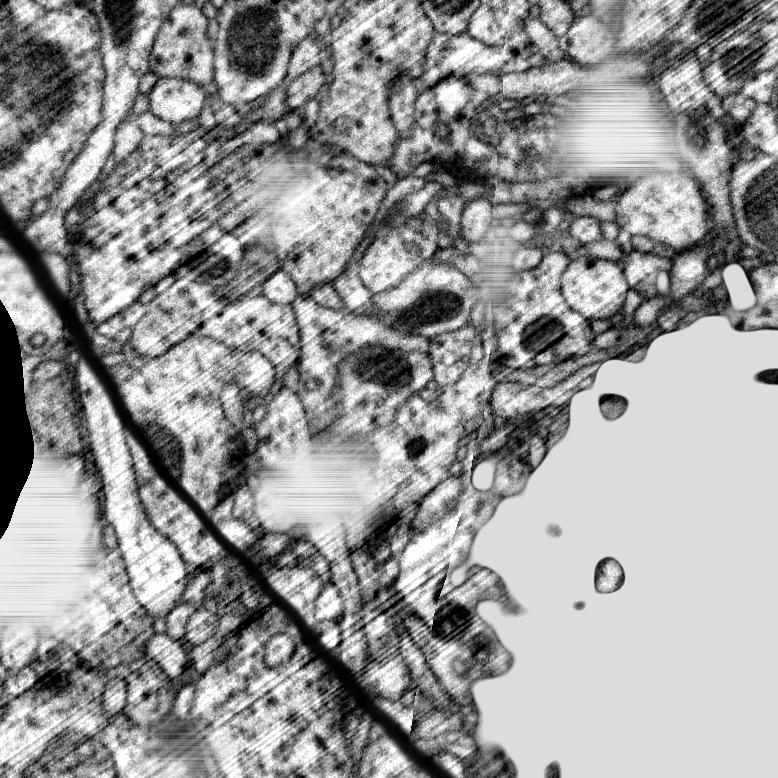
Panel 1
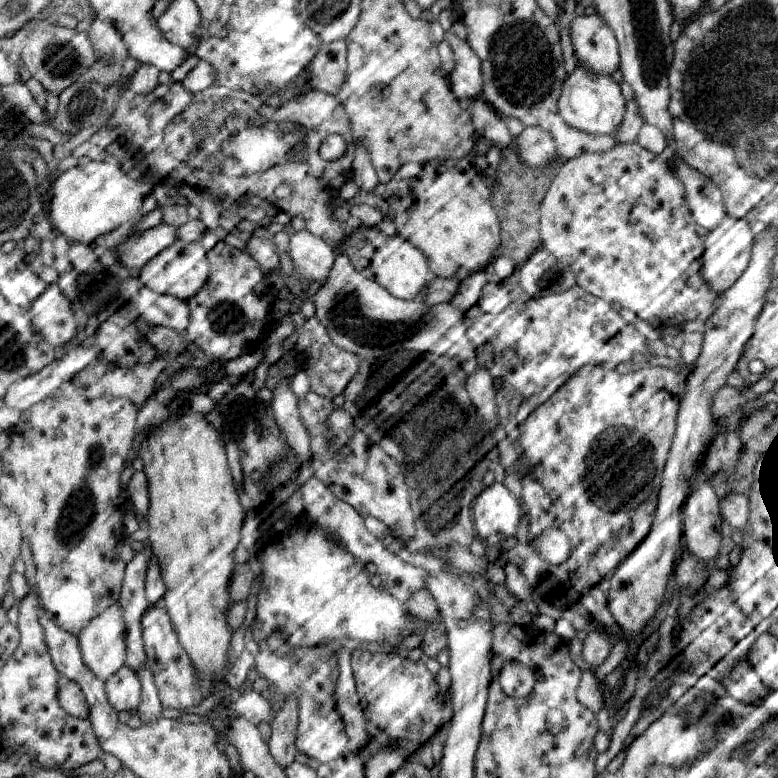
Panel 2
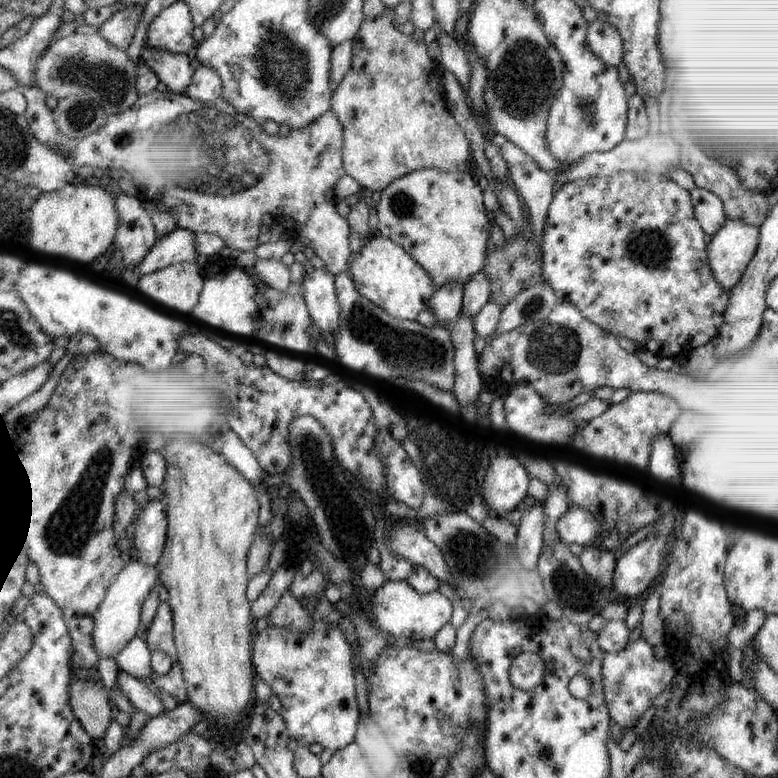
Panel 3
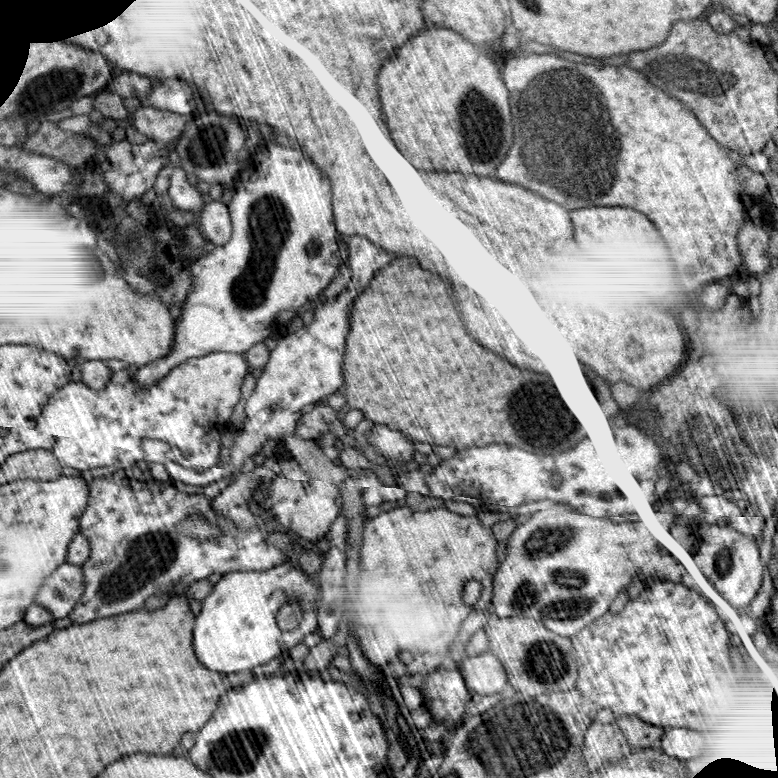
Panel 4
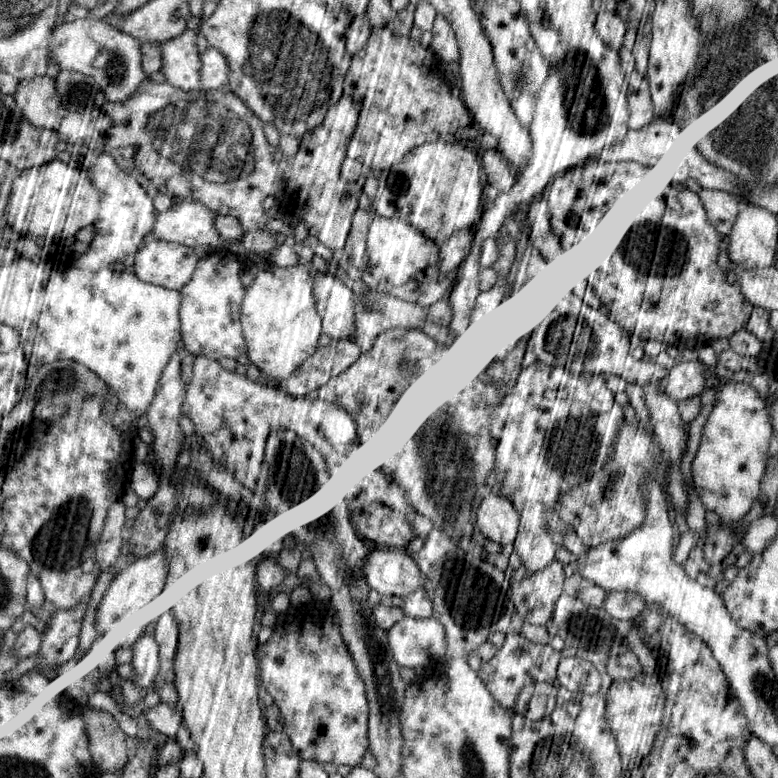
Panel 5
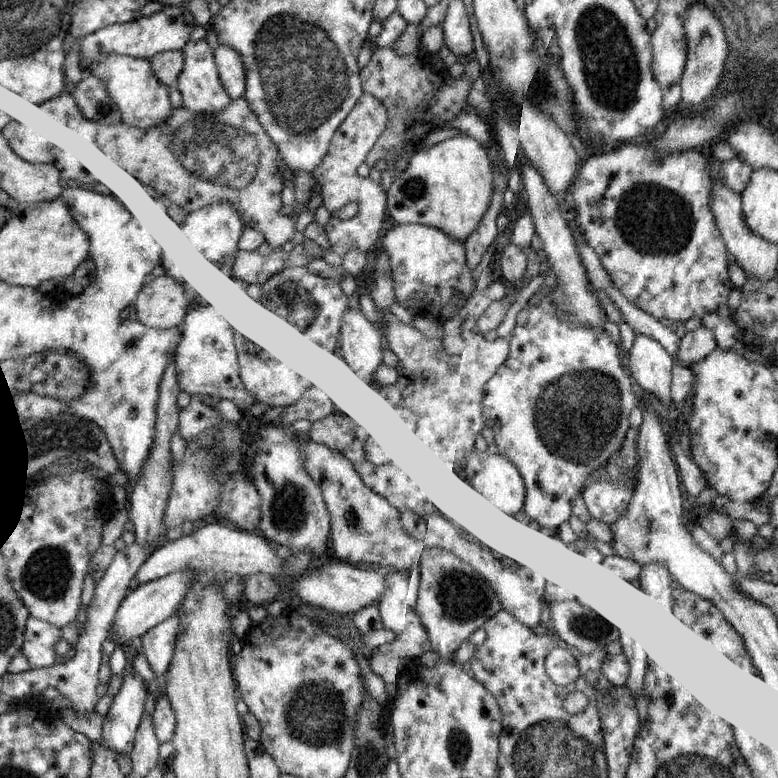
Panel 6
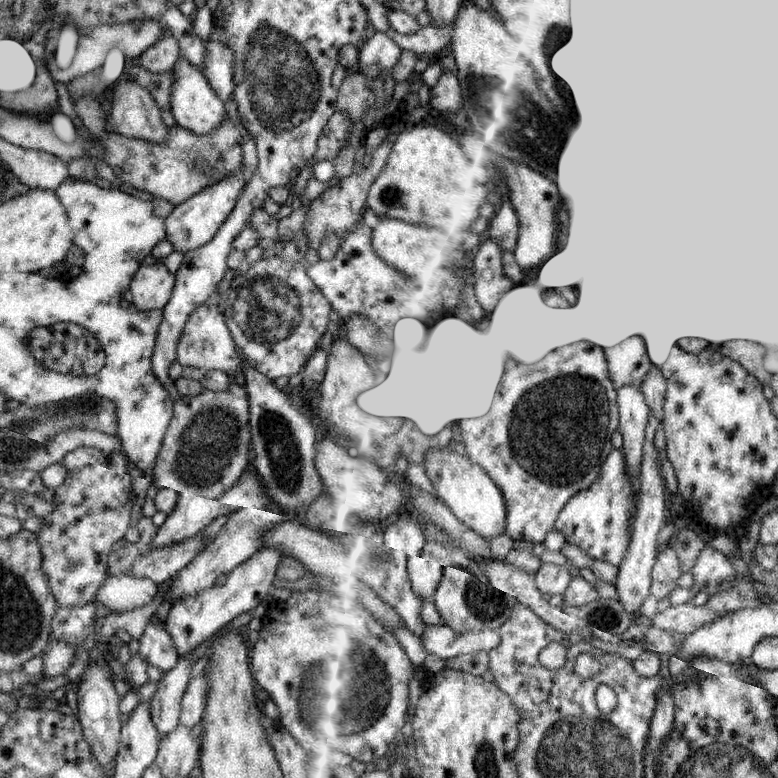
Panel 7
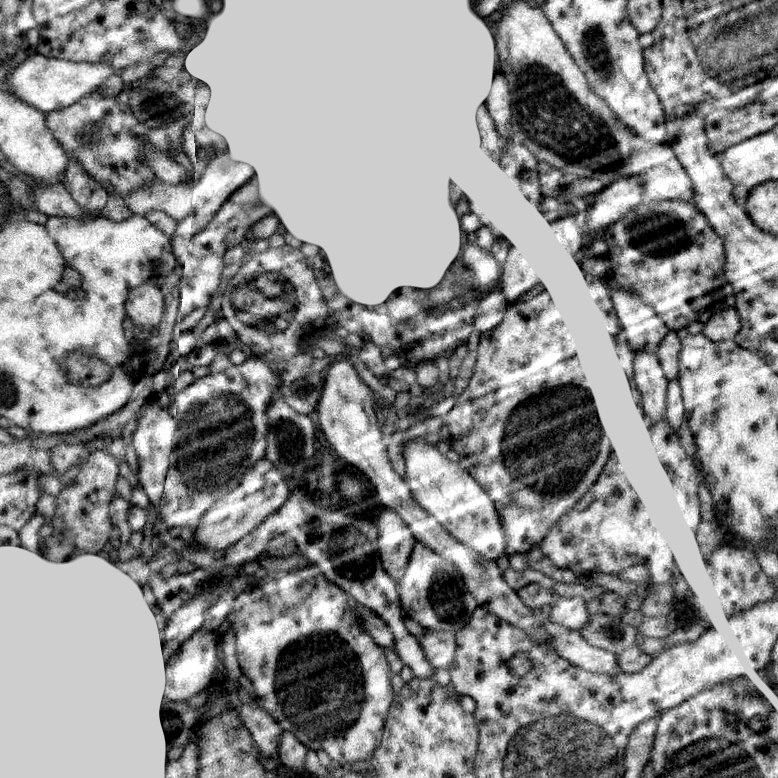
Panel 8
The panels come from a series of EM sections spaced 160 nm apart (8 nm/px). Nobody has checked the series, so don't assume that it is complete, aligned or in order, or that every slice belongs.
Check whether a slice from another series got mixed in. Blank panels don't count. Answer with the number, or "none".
4

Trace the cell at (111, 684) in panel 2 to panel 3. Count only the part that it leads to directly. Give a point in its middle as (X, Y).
(131, 687)

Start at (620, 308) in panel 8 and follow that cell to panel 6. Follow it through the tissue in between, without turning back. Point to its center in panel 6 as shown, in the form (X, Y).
(649, 364)

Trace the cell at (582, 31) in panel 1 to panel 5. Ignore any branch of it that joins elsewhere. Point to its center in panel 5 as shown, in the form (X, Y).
(165, 17)

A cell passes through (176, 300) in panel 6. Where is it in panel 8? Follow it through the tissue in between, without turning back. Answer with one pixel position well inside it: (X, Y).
(145, 305)

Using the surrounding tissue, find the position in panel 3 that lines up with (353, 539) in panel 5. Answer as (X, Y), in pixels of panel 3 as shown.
(355, 504)

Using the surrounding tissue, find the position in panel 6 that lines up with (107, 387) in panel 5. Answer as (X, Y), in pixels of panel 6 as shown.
(96, 429)

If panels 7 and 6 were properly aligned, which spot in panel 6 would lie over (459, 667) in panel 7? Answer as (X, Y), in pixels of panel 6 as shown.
(439, 668)

